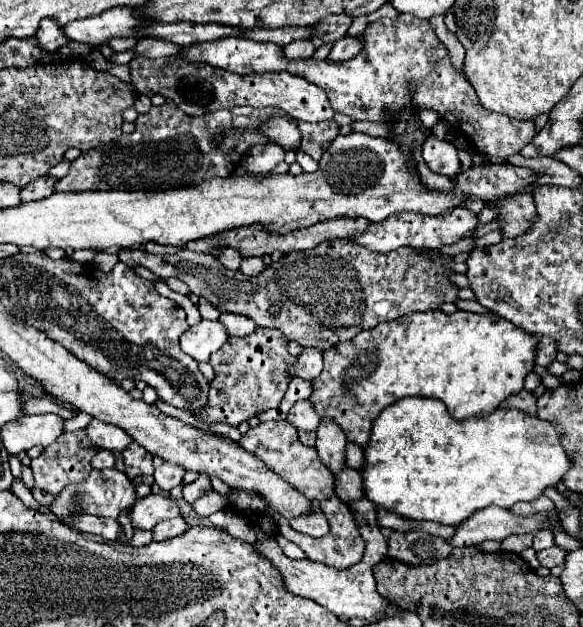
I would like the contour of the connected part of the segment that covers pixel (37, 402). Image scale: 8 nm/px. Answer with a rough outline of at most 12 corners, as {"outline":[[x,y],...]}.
{"outline":[[25,397],[25,413],[55,413],[63,419],[76,415],[47,397]]}

